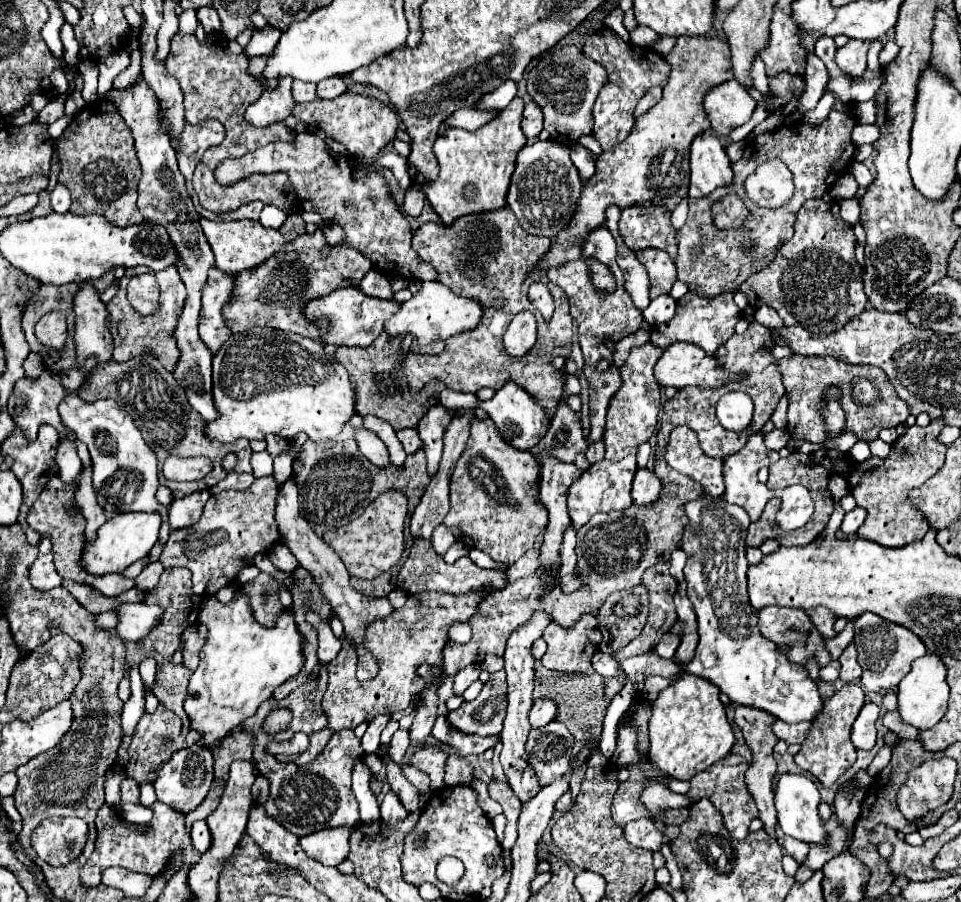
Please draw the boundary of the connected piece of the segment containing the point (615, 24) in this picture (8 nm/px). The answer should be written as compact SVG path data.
M616 8L606 20L604 20L604 24L608 26L608 28L612 28L624 42L630 42L630 32L624 28L624 24L622 24L622 10L620 8Z

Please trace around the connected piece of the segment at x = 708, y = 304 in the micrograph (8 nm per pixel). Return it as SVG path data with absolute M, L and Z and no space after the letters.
M686 292L678 300L678 310L676 310L674 318L652 328L650 342L658 348L666 348L668 344L680 340L680 342L690 342L690 344L700 346L702 350L706 350L706 354L714 354L718 350L718 346L722 346L734 334L734 326L740 318L740 308L736 304L720 304L716 300L718 298L706 300L692 292Z

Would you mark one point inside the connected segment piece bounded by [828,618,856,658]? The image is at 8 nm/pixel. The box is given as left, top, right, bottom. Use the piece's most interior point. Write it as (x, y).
(837, 646)

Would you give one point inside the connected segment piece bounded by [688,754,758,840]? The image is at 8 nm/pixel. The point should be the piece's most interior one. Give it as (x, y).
(723, 783)

